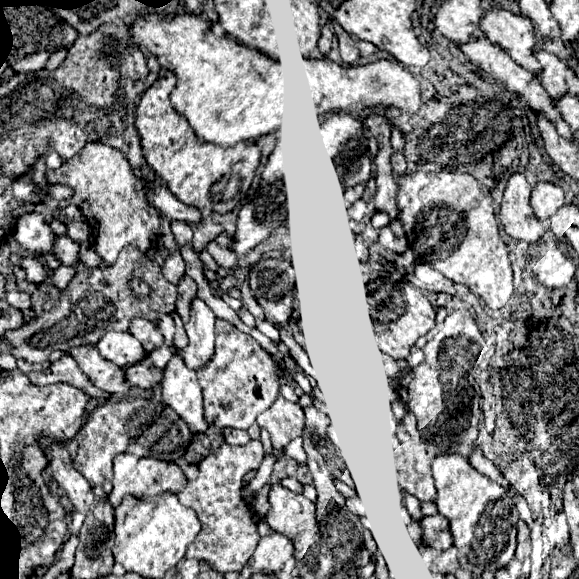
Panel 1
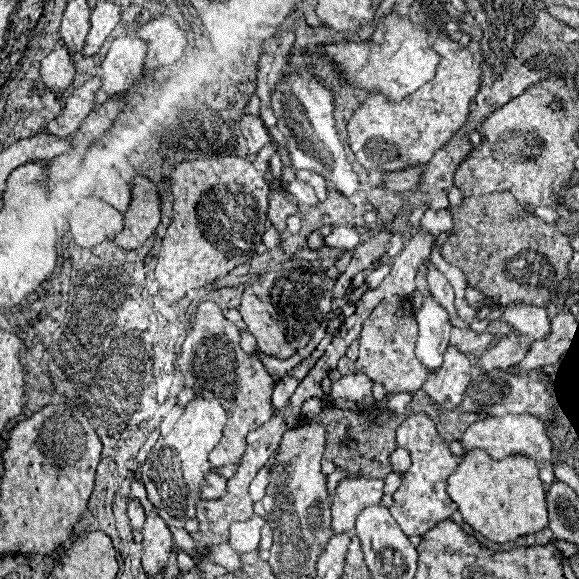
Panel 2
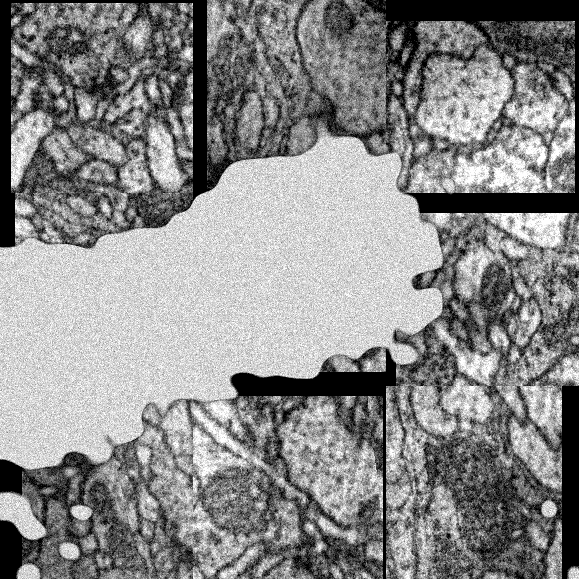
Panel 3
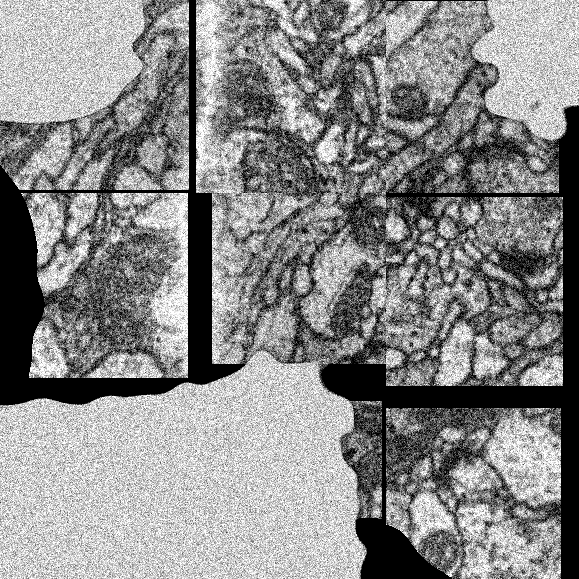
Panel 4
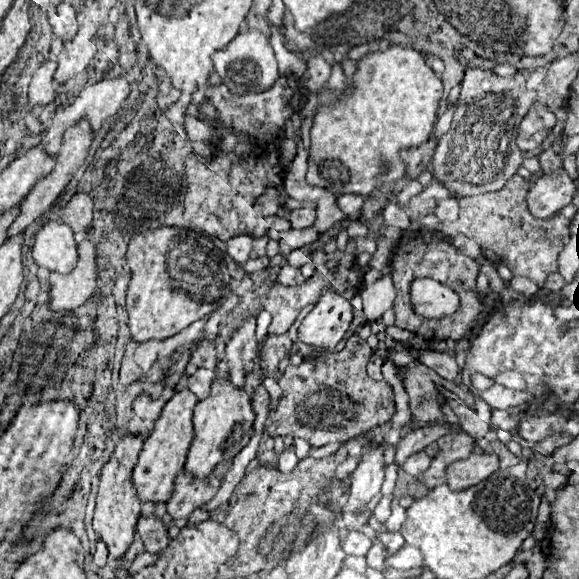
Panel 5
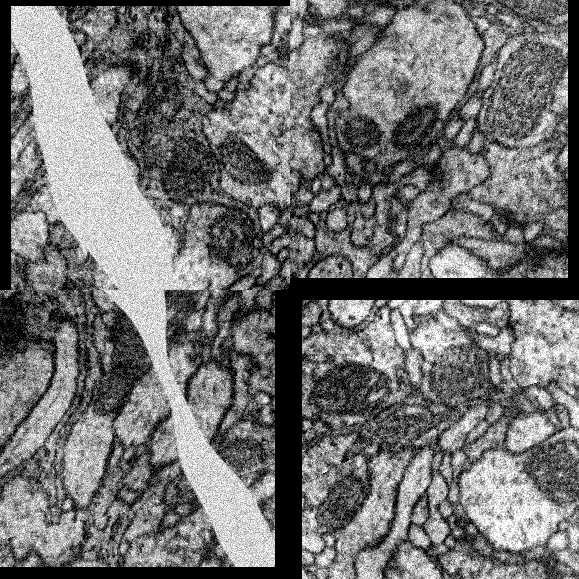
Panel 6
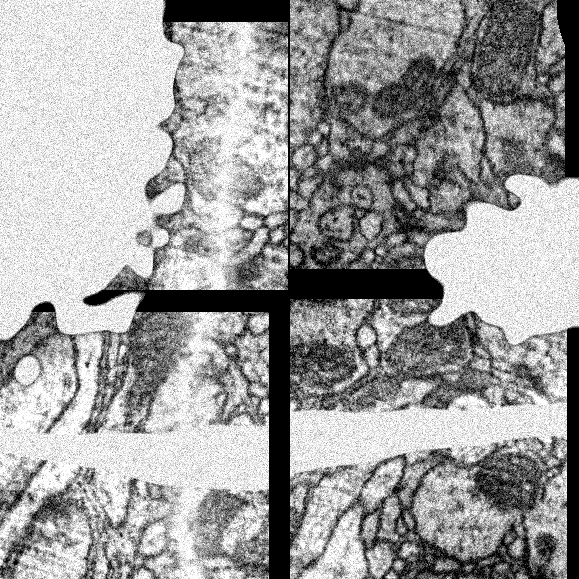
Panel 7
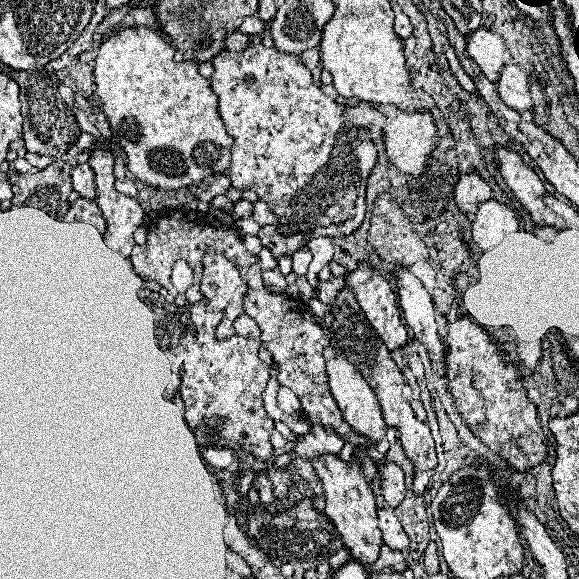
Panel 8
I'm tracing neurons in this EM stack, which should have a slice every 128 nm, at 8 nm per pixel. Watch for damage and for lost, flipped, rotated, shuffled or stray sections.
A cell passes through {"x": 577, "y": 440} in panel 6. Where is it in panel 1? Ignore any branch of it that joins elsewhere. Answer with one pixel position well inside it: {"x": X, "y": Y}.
{"x": 150, "y": 539}

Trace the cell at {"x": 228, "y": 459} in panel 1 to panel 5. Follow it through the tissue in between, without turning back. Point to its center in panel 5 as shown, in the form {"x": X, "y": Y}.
{"x": 408, "y": 558}

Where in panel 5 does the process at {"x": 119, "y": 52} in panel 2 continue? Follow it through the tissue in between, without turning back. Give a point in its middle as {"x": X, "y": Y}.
{"x": 77, "y": 142}

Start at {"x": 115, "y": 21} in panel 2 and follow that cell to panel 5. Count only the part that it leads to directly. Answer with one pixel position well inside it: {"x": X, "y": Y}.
{"x": 74, "y": 59}

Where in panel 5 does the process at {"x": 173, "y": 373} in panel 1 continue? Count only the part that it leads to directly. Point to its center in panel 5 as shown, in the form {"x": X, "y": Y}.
{"x": 415, "y": 465}

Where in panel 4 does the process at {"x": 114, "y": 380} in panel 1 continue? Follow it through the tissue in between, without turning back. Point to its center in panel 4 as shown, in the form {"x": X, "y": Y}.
{"x": 513, "y": 328}

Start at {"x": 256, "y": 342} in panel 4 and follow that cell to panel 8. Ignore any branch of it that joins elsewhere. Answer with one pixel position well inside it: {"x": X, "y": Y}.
{"x": 357, "y": 406}

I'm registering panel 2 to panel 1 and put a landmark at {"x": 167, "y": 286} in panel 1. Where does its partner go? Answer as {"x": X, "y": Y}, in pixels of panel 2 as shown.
{"x": 455, "y": 247}

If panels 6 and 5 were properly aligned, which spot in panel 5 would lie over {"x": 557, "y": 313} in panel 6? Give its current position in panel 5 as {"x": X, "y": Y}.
{"x": 508, "y": 325}

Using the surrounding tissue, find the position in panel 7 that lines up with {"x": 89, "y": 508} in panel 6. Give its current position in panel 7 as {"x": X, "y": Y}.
{"x": 123, "y": 554}

